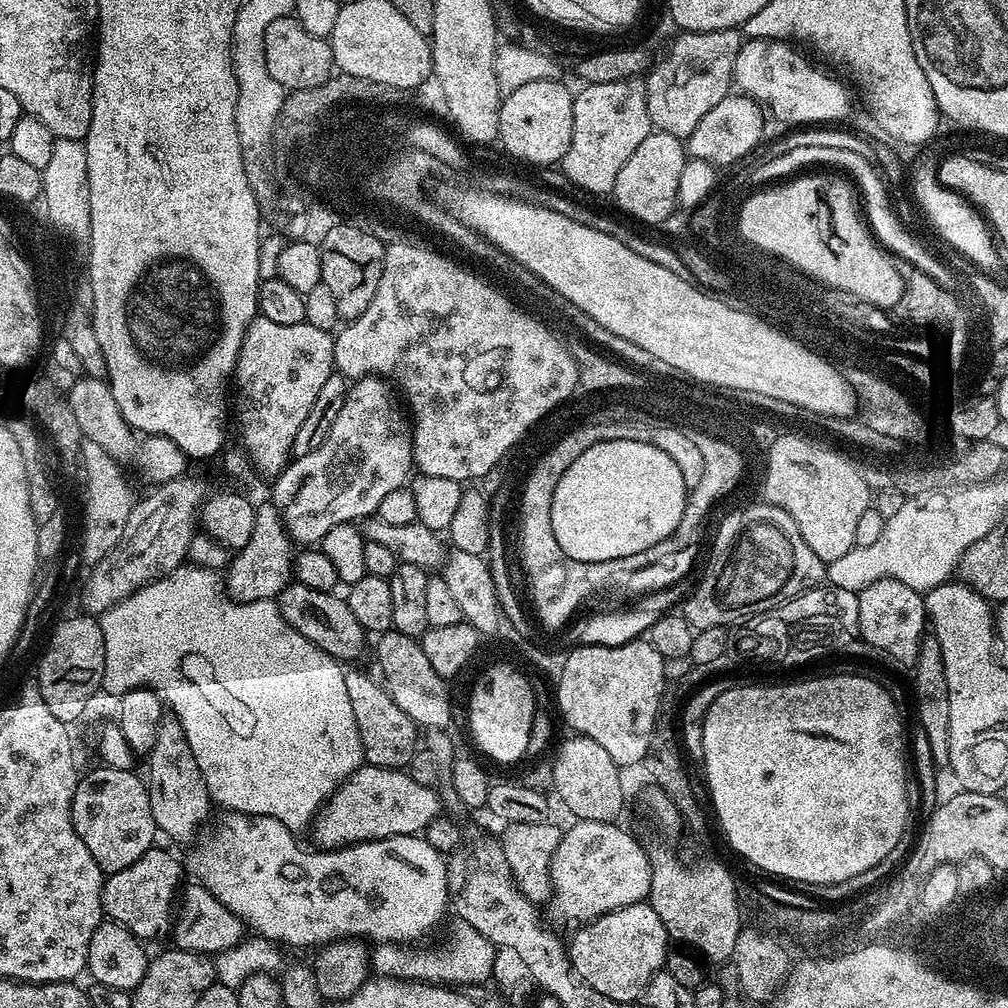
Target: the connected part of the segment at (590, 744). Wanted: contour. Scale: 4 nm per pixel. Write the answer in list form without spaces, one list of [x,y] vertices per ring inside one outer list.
[[[572,734],[569,737],[569,740],[561,742],[560,749],[552,760],[552,788],[555,795],[560,796],[563,802],[570,806],[577,820],[593,820],[607,824],[619,821],[620,811],[624,808],[624,784],[620,781],[621,765],[616,764],[614,758],[606,754],[606,749],[598,746],[598,742],[594,742],[594,738],[579,734]]]

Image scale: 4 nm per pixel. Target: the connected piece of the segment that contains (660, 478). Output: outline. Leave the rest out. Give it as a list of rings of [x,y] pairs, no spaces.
[[[607,440],[590,446],[586,454],[570,462],[570,470],[562,474],[554,490],[550,523],[556,546],[567,559],[586,563],[610,562],[650,550],[655,543],[662,542],[678,526],[686,502],[687,488],[670,454],[646,442]]]

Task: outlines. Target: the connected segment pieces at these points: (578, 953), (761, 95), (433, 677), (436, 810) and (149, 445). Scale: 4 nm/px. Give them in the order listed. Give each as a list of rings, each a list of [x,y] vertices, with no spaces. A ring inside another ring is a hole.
[[[647,902],[607,912],[589,924],[579,925],[573,932],[576,933],[566,947],[574,970],[578,970],[598,994],[629,1005],[643,997],[650,978],[665,967],[670,951],[670,937],[662,926],[662,918],[654,914],[652,905]]]
[[[750,40],[741,43],[734,70],[733,85],[743,95],[763,106],[776,120],[790,126],[824,126],[827,120],[844,120],[848,116],[848,92],[832,76],[815,68],[803,51],[783,40]]]
[[[395,630],[379,633],[376,644],[376,660],[380,663],[379,675],[384,689],[394,698],[398,707],[410,714],[412,721],[424,730],[444,730],[452,720],[452,700],[448,697],[445,677],[439,676],[434,666],[422,654],[422,646],[415,636],[407,636]]]
[[[365,763],[354,774],[350,774],[348,779],[329,796],[328,800],[316,813],[316,819],[310,825],[310,833],[316,839],[315,847],[320,850],[335,850],[338,848],[347,848],[349,844],[361,844],[367,840],[381,840],[382,838],[390,838],[391,836],[415,836],[423,833],[430,826],[430,822],[434,822],[434,818],[441,815],[440,796],[436,793],[437,789],[433,786],[421,786],[418,782],[414,782],[414,778],[410,778],[407,771],[399,768],[379,768],[370,763]]]
[[[85,375],[72,389],[66,392],[70,410],[73,412],[83,439],[98,442],[106,453],[119,461],[121,465],[133,464],[140,472],[145,472],[157,485],[167,480],[176,480],[189,471],[189,457],[170,438],[165,436],[148,436],[145,438],[136,429],[124,421],[118,402],[110,390],[107,379]]]

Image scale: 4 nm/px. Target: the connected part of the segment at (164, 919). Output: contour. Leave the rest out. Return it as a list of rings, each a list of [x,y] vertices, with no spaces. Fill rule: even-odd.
[[[153,846],[146,850],[146,854],[142,854],[142,858],[138,858],[138,862],[130,862],[130,866],[126,866],[126,870],[118,870],[111,873],[104,881],[104,889],[102,890],[102,906],[104,907],[104,915],[109,920],[113,920],[116,924],[126,926],[126,930],[130,930],[136,935],[141,942],[149,942],[148,940],[156,940],[168,928],[168,919],[174,916],[174,901],[178,896],[180,884],[180,864],[167,852],[164,848]]]

